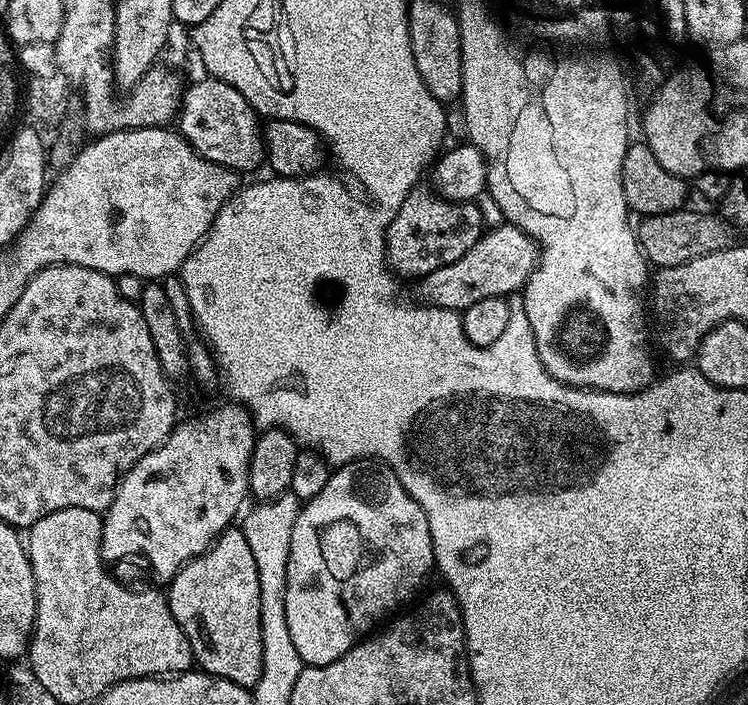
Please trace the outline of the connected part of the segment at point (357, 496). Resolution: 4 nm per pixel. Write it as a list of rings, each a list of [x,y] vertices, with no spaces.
[[[368,462],[339,465],[331,473],[326,486],[315,494],[314,498],[303,501],[298,518],[294,522],[294,534],[290,534],[290,558],[286,562],[286,626],[290,626],[290,638],[298,650],[300,661],[306,666],[326,666],[342,658],[342,654],[346,654],[355,644],[359,644],[381,623],[379,620],[387,612],[395,613],[397,611],[395,608],[399,604],[406,603],[423,586],[424,579],[430,574],[433,575],[435,562],[430,538],[430,522],[426,522],[422,506],[418,506],[418,502],[414,502],[414,498],[406,494],[402,482],[398,482],[395,474],[388,471],[387,467],[373,466]]]

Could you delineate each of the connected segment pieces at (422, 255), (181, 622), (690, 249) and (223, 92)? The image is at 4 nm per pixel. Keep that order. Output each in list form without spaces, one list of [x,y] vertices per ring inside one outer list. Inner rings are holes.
[[[428,186],[413,187],[384,235],[384,258],[389,269],[400,278],[419,278],[442,266],[450,266],[450,262],[458,262],[480,240],[486,228],[484,216],[476,207],[472,202],[442,200]]]
[[[230,526],[220,533],[201,556],[181,566],[167,585],[166,595],[178,626],[190,642],[193,661],[210,676],[221,676],[223,680],[252,689],[262,674],[262,622],[258,566],[254,566],[254,553],[246,543],[244,531]]]
[[[667,212],[643,217],[635,225],[636,241],[640,243],[640,250],[644,259],[653,269],[673,268],[682,266],[682,262],[690,262],[694,258],[702,258],[711,252],[721,252],[729,247],[728,231],[730,225],[723,215],[712,212]]]
[[[203,79],[183,89],[178,113],[180,135],[199,156],[210,162],[226,166],[237,174],[254,171],[266,160],[264,134],[256,109],[249,106],[234,86],[221,80]]]

